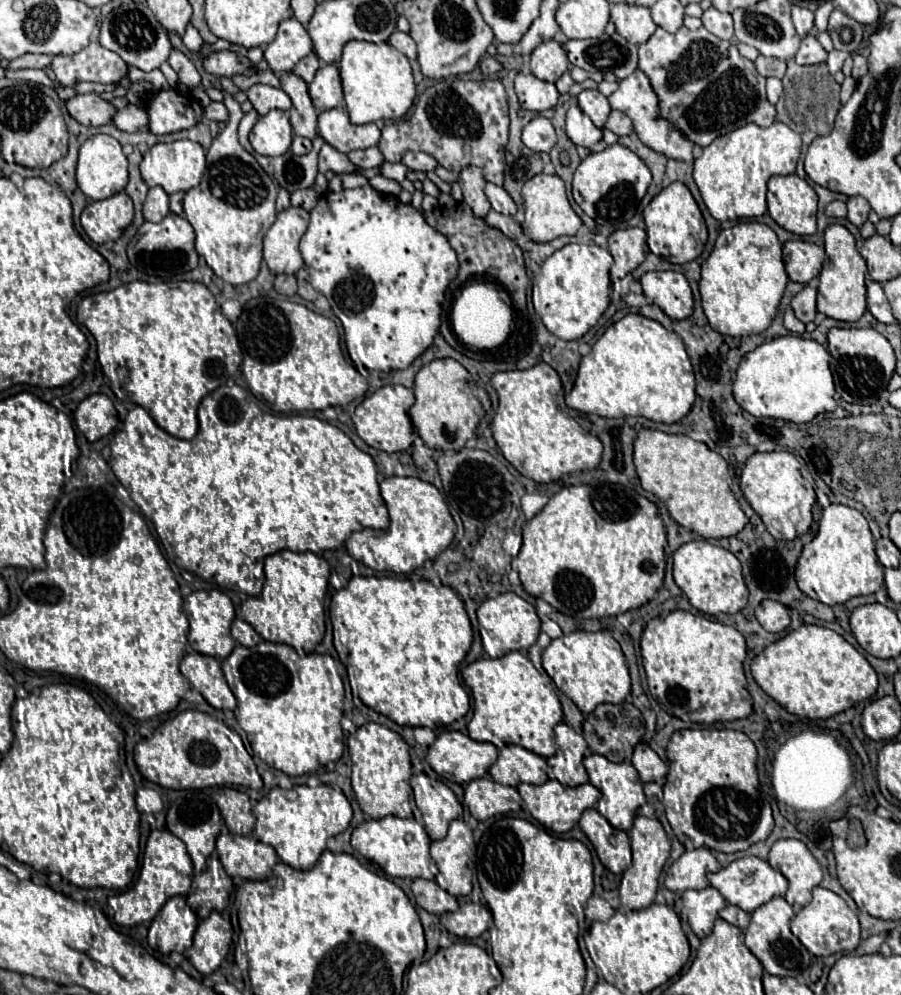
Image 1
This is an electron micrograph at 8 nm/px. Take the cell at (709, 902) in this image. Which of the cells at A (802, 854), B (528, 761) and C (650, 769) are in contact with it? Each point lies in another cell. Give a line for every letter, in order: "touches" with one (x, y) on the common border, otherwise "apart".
A: apart
B: apart
C: apart

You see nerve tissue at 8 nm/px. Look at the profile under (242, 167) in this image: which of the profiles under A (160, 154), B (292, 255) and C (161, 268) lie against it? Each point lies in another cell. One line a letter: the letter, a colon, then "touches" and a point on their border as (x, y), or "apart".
A: touches (203, 173)
B: touches (264, 236)
C: touches (194, 235)

